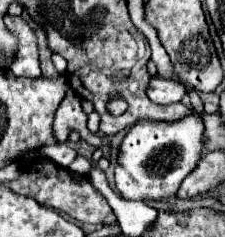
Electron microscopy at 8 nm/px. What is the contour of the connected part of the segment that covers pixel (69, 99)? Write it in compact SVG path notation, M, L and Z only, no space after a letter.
M70 89L70 93L66 93L64 101L60 103L52 127L54 127L56 143L66 143L68 133L72 129L76 129L82 135L82 139L88 141L90 145L94 145L94 141L96 141L96 135L92 135L86 127L86 113L80 107L80 97L72 89Z

